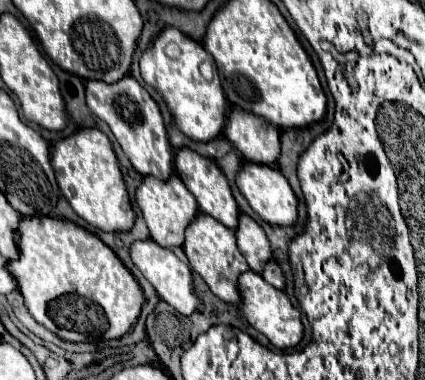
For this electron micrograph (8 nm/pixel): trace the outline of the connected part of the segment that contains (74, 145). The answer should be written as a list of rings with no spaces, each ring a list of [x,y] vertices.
[[[81,129],[57,141],[53,145],[51,165],[55,169],[61,193],[81,219],[103,231],[127,231],[133,227],[135,213],[123,183],[115,151],[103,131]]]

